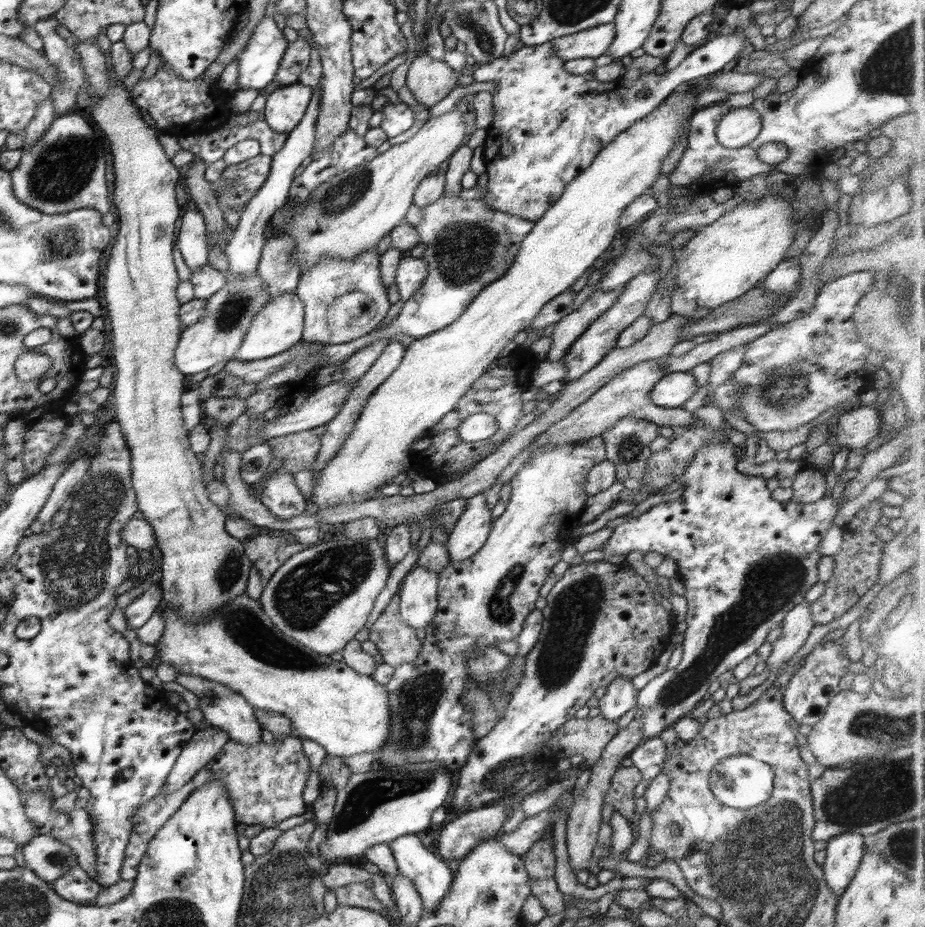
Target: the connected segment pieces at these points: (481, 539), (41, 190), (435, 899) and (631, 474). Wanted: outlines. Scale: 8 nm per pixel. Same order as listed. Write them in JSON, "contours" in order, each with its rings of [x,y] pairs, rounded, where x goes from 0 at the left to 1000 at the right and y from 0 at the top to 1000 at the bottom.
{"contours":[[[[517,532],[503,540],[502,552],[485,574],[481,590],[489,605],[496,605],[515,598],[526,584],[533,558],[525,545],[523,532]]],[[[91,121],[62,125],[54,138],[31,161],[25,161],[12,183],[18,214],[46,231],[70,231],[82,225],[104,225],[115,232],[121,218],[115,194],[115,160],[102,143]]],[[[459,899],[440,900],[427,904],[418,912],[424,917],[431,941],[438,946],[444,947],[446,955],[456,968],[458,980],[470,981],[486,960],[492,944],[484,935],[485,931],[482,928],[478,929],[458,912],[461,905],[462,901]]],[[[677,450],[650,468],[655,487],[655,494],[666,502],[667,519],[675,520],[679,516],[693,518],[701,511],[699,496],[704,491],[703,479],[714,470],[714,460],[702,453]]]]}

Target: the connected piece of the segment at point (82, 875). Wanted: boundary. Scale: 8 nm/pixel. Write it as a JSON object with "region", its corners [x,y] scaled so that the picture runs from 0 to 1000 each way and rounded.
{"region":[[[82,932],[81,936],[76,937],[68,946],[58,950],[58,954],[59,960],[65,965],[68,965],[70,970],[75,970],[86,976],[98,976],[111,960],[111,956],[103,948],[99,948],[94,940],[85,932]]]}

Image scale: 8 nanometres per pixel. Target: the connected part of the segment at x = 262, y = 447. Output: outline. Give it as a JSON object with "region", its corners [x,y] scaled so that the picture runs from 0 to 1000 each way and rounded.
{"region":[[[292,477],[284,479],[272,479],[270,484],[261,492],[261,516],[265,522],[279,521],[288,511],[290,501],[295,494],[295,481]]]}

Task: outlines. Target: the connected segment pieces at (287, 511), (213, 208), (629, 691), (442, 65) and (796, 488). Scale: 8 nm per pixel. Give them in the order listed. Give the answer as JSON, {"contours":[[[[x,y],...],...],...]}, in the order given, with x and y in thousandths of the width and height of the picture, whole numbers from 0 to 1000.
{"contours":[[[[307,505],[296,508],[282,524],[284,529],[279,538],[296,557],[303,560],[316,559],[329,552],[329,538],[318,512],[311,511]]],[[[215,169],[205,176],[206,180],[200,186],[200,196],[197,196],[202,207],[212,218],[212,223],[221,234],[223,249],[227,252],[227,258],[231,258],[242,245],[244,239],[241,235],[241,227],[235,217],[235,209],[230,205],[230,197],[221,193],[221,184],[224,177]]],[[[670,729],[655,740],[655,749],[649,754],[648,764],[657,779],[667,779],[689,759],[690,745],[682,734]]],[[[461,56],[443,68],[438,92],[451,110],[465,119],[493,95],[496,80],[479,65],[465,63]]],[[[870,503],[858,515],[855,529],[858,542],[874,544],[885,540],[893,533],[892,511],[878,503]]]]}

